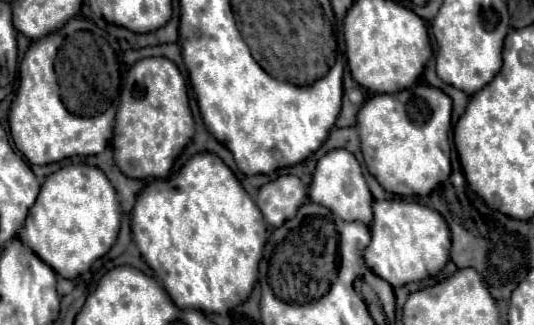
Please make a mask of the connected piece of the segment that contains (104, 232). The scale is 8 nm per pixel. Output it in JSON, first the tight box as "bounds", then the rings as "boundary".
{"bounds":[16,163,119,279],"boundary":[[[81,163],[63,167],[45,179],[16,239],[31,247],[61,277],[75,279],[111,249],[119,223],[119,203],[113,185],[99,167]]]}

